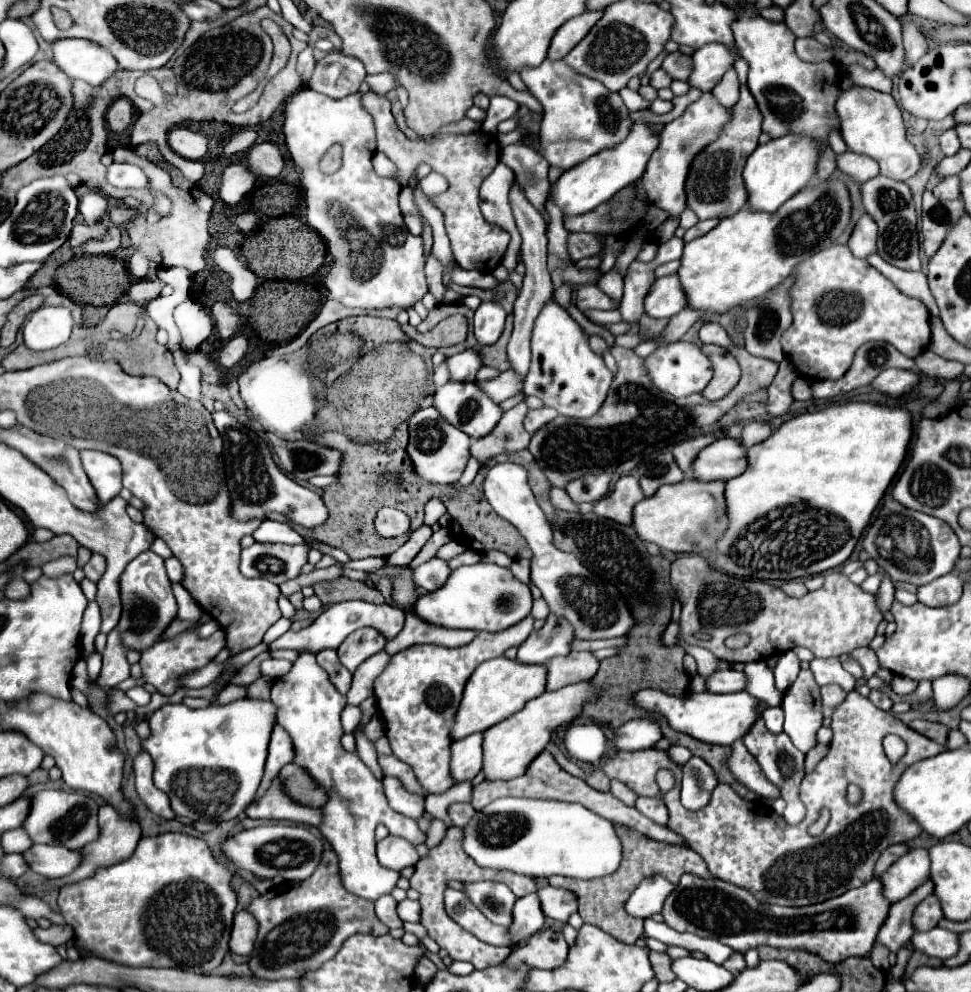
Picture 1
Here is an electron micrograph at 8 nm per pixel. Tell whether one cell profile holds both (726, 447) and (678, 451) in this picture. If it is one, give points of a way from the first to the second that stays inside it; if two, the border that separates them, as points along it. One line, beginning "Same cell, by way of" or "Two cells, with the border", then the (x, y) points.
Two cells, with the border (689, 474), (691, 464), (693, 463), (693, 460), (699, 455), (699, 452), (701, 452), (703, 448), (710, 446), (717, 439), (717, 437)

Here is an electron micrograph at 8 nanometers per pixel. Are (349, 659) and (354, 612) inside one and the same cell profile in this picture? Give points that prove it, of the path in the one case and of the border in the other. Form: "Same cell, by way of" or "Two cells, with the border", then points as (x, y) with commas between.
Two cells, with the border (336, 649), (351, 632), (359, 628), (375, 628), (376, 631), (381, 632), (388, 639)

